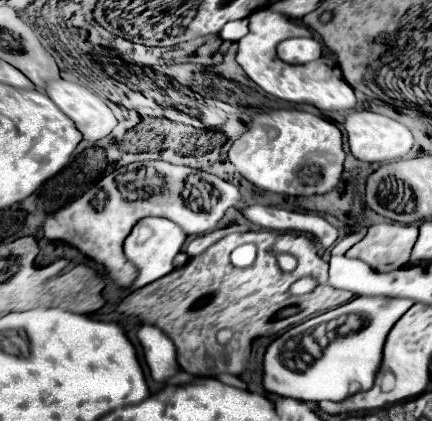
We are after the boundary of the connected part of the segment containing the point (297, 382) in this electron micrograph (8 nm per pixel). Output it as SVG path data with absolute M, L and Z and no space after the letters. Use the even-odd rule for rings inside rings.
M352 298L350 302L328 310L316 318L310 318L306 322L302 322L300 326L290 328L288 332L284 332L280 338L276 338L266 354L264 354L264 378L262 378L262 386L278 396L288 396L288 398L298 398L298 400L306 400L306 402L322 402L322 400L334 400L340 402L356 392L368 390L374 384L374 376L380 368L380 360L382 360L382 348L384 348L384 340L390 332L390 328L394 326L394 322L412 306L412 300L408 298ZM342 314L358 314L364 324L358 332L350 332L346 336L334 338L326 348L324 354L314 360L314 364L306 366L306 370L298 372L298 370L290 370L282 360L280 360L280 348L282 342L288 338L294 338L296 334L302 334L314 326L318 326L320 322L324 322L324 318L338 318Z

